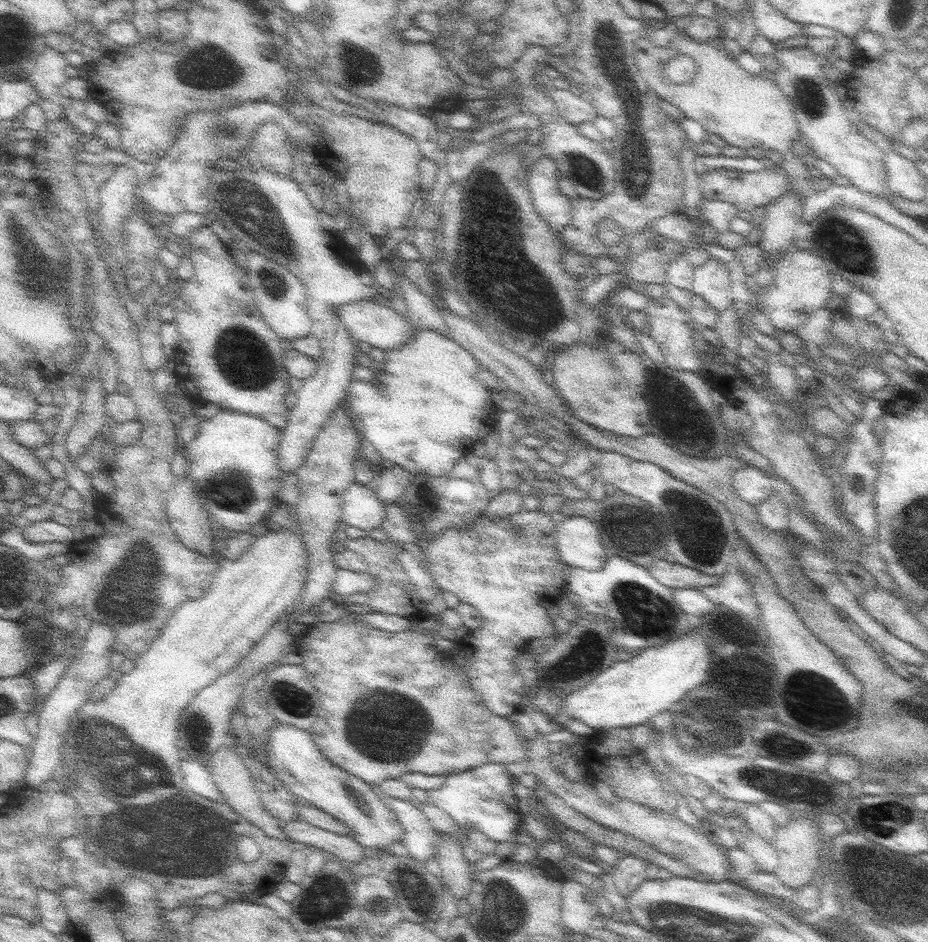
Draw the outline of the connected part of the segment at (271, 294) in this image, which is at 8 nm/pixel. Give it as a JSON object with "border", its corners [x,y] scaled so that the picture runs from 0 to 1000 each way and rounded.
{"border":[[[270,268],[262,274],[266,285],[266,293],[268,293],[268,304],[273,306],[273,314],[275,314],[275,323],[281,331],[283,342],[292,348],[292,352],[296,352],[303,363],[314,363],[320,359],[329,359],[335,355],[335,340],[331,335],[331,312],[329,312],[329,304],[327,299],[309,285],[301,282],[298,278]]]}

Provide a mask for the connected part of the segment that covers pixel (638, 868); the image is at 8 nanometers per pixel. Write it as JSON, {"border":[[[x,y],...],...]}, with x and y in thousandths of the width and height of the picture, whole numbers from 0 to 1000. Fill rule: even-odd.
{"border":[[[673,907],[673,911],[669,911],[663,919],[654,921],[654,926],[661,930],[665,947],[676,953],[684,943],[689,943],[697,934],[695,921],[697,921],[695,913],[686,913],[684,909]]]}

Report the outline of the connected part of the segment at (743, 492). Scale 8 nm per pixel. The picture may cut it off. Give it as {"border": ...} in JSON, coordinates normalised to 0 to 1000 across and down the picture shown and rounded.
{"border":[[[801,495],[796,497],[790,507],[790,518],[794,522],[794,527],[807,535],[811,535],[814,539],[818,535],[822,535],[831,524],[833,524],[833,512],[824,501],[818,501],[814,495]]]}

